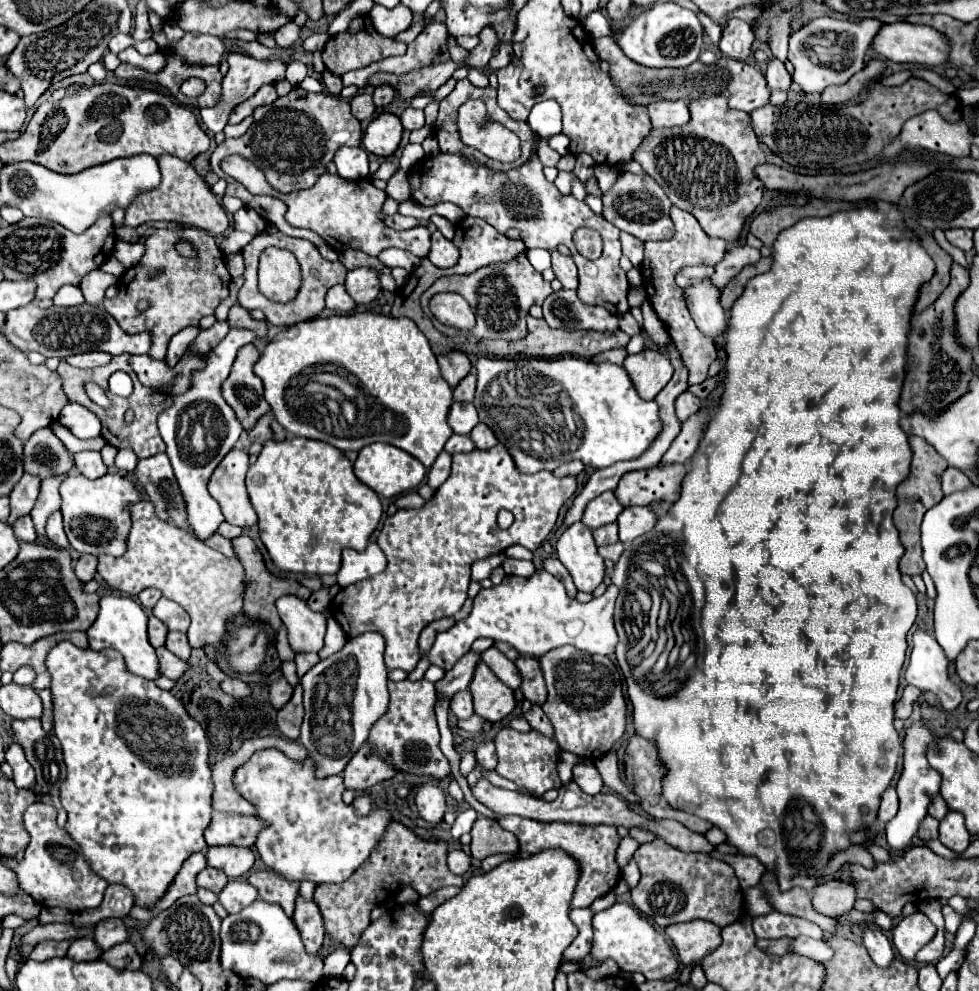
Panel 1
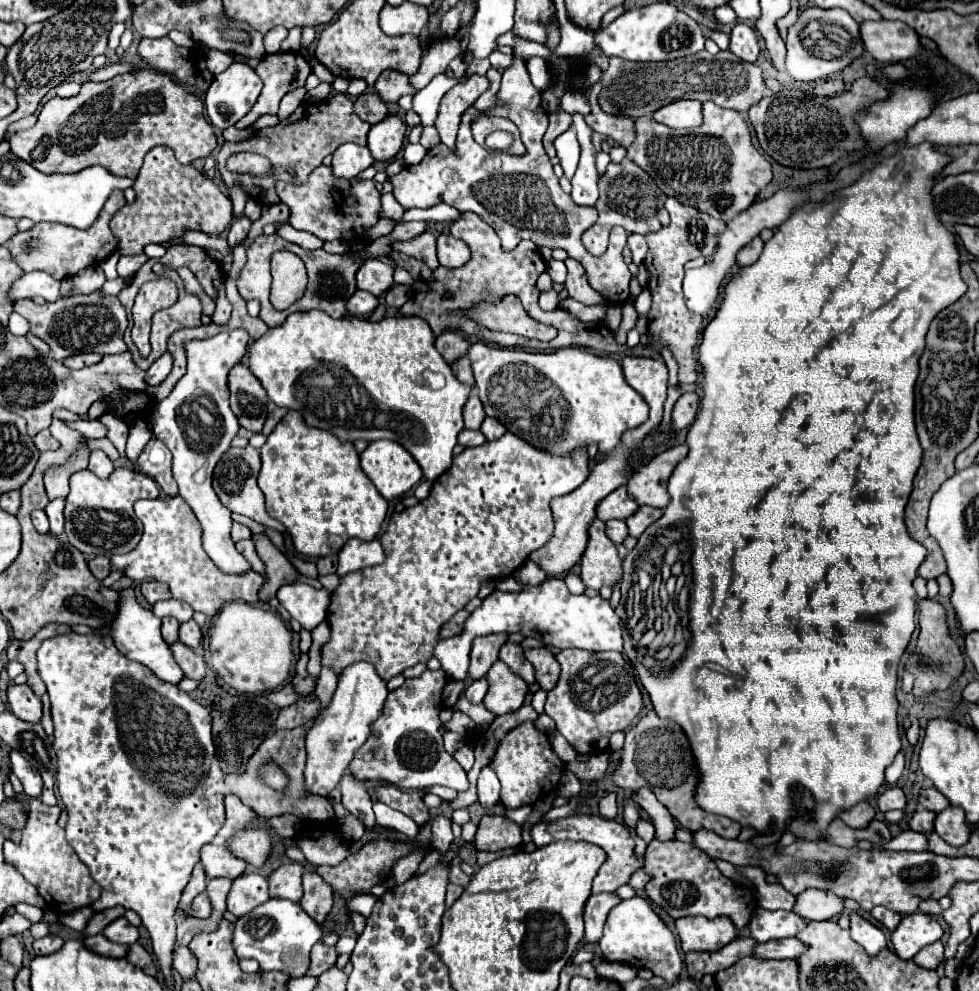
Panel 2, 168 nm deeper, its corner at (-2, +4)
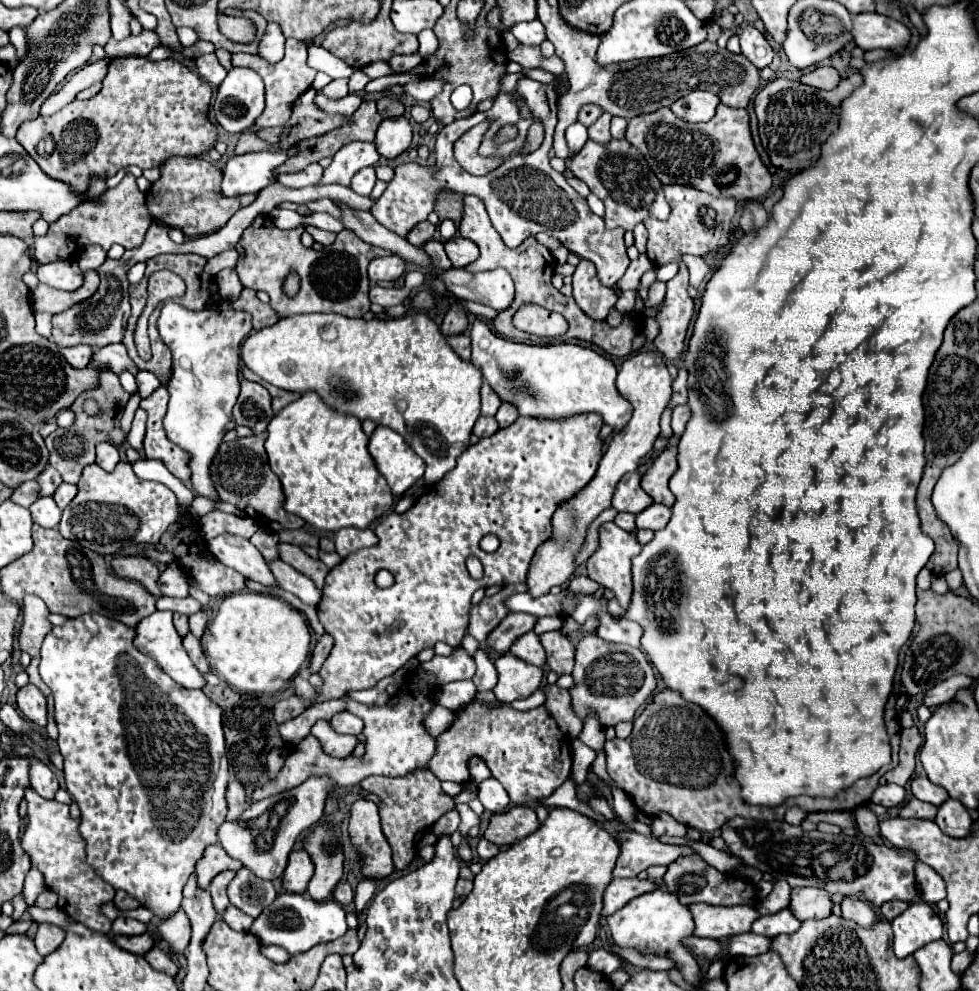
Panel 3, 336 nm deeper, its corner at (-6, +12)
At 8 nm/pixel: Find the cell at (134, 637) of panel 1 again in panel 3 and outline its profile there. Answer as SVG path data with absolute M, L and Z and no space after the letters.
M156 611L156 613L148 615L146 619L142 619L136 627L134 645L144 655L152 657L178 685L182 685L186 689L204 689L206 687L204 675L194 667L194 663L190 661L188 653L182 647L182 637L176 633L176 629L172 625L172 613L170 611Z

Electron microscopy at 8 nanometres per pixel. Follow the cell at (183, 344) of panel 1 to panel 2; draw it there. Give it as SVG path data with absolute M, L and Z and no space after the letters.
M166 351L160 359L156 359L156 363L146 371L146 383L150 383L150 385L160 385L166 377L168 377L168 373L170 373L170 369L172 369L172 355Z

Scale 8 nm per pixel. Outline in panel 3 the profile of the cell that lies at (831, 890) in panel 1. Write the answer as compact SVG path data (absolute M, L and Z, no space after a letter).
M814 887L792 889L790 911L800 921L822 919L832 913L832 901L830 901L830 895L822 889L814 889Z

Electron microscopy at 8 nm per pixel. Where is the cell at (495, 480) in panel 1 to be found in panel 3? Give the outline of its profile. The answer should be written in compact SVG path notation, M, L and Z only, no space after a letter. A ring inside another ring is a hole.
M594 413L572 415L570 419L518 417L510 427L498 429L494 435L484 437L480 443L468 447L458 457L454 471L430 487L430 491L424 493L412 509L402 515L390 513L386 519L382 519L374 527L378 545L348 555L326 575L318 617L326 633L332 635L336 643L318 671L324 683L316 687L318 695L314 699L304 701L306 707L340 699L356 689L372 689L380 679L394 675L408 659L416 657L426 647L434 647L438 641L458 647L466 635L470 599L476 589L526 583L534 551L552 539L554 511L560 503L582 491L596 475L598 461L602 457L602 425L602 415ZM488 533L500 539L500 547L494 553L484 553L478 547L480 539ZM468 555L476 555L482 561L484 579L476 581L468 575ZM380 569L388 569L394 575L392 587L376 587L374 577Z

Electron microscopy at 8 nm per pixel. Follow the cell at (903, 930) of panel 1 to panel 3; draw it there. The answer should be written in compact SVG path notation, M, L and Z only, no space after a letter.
M910 903L910 907L892 921L892 949L898 959L912 955L930 941L942 939L944 925L934 909L926 903Z

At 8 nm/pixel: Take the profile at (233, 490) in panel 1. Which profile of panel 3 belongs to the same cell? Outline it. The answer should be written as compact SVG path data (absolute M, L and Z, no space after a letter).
M266 433L252 435L252 437L238 437L234 441L222 443L216 453L216 459L210 465L212 483L222 501L236 505L250 519L254 519L258 527L274 531L274 533L282 529L300 529L306 525L306 521L298 515L290 515L284 509L284 491L282 491L280 479L272 473L268 465L264 439L266 439Z

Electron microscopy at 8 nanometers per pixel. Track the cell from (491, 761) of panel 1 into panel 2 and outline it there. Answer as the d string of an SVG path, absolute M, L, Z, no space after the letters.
M486 765L478 777L478 801L484 807L494 807L498 803L498 795L500 795L498 777L494 775L494 769Z

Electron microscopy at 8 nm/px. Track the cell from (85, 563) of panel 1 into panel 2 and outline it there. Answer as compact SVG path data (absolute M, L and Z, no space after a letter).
M102 555L94 557L94 559L88 559L88 567L90 567L90 571L96 579L104 579L110 573L110 559L102 557Z

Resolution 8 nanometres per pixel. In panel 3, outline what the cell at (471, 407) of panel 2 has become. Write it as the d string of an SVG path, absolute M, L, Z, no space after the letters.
M484 381L482 385L482 415L496 415L498 407L502 405L502 399L492 391L492 387Z

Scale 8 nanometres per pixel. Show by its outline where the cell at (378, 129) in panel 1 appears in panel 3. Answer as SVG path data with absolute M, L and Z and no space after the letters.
M406 117L384 119L376 131L374 145L378 153L386 159L394 159L410 147L412 141L412 127Z

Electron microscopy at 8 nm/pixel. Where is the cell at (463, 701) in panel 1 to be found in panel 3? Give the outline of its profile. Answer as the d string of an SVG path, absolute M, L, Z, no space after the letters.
M476 649L474 653L474 661L478 665L476 669L476 675L472 677L474 685L478 691L488 691L496 685L498 681L498 673L496 673L496 667L494 667L494 661L490 657L490 653L486 649Z

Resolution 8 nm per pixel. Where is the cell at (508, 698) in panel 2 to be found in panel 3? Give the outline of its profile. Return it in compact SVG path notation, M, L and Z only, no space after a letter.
M512 653L500 655L496 659L498 669L498 685L494 687L494 695L500 703L512 703L516 699L530 697L544 679L544 669L530 665Z

